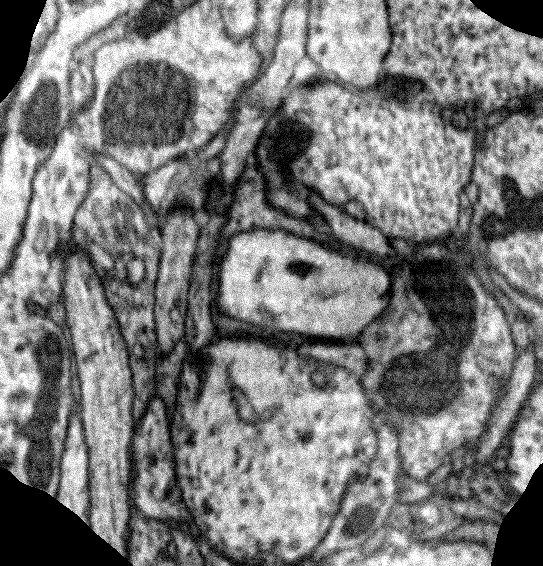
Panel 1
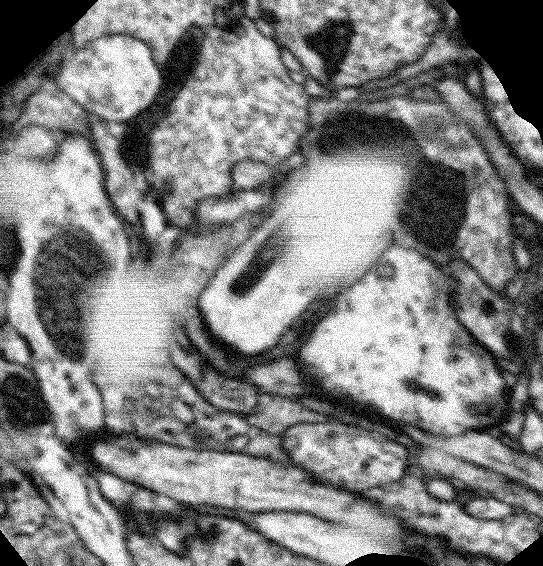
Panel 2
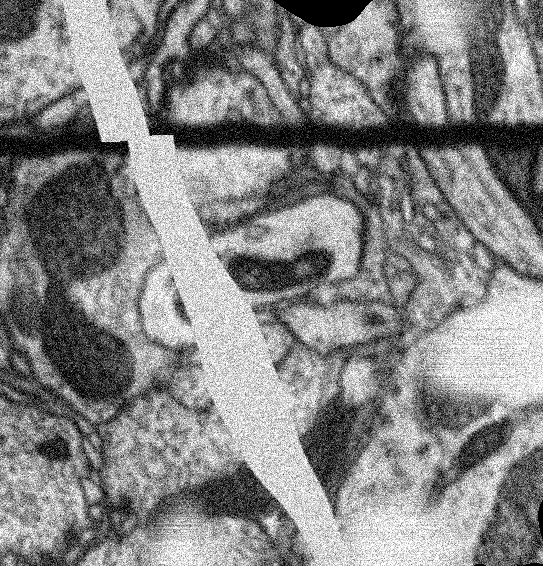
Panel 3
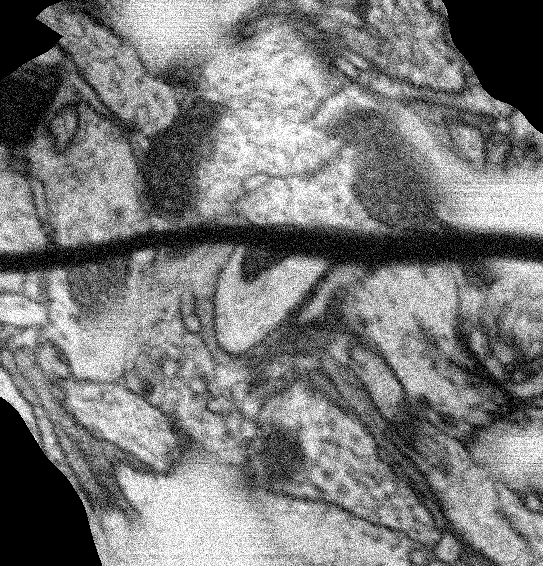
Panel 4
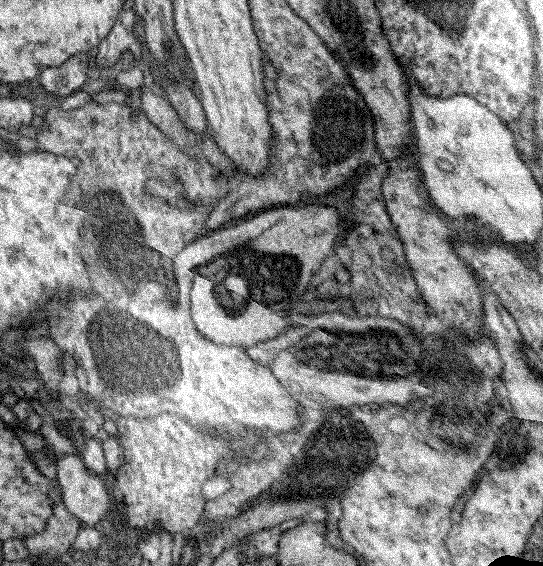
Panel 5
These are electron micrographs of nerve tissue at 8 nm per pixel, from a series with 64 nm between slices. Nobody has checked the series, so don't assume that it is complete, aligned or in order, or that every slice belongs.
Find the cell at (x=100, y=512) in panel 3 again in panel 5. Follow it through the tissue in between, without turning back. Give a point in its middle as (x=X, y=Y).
(x=85, y=497)

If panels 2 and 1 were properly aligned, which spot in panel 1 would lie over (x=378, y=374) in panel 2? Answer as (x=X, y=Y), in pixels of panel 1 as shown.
(x=235, y=443)

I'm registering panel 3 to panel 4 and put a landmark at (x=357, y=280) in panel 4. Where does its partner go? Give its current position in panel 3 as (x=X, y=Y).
(x=260, y=180)

